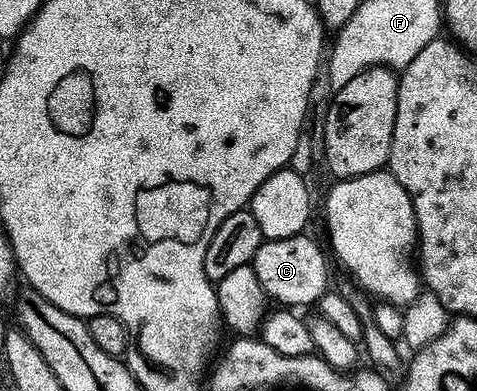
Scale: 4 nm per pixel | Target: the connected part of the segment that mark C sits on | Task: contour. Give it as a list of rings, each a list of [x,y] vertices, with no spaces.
[[[307,235],[264,240],[250,262],[251,269],[257,274],[257,282],[261,282],[264,294],[274,303],[276,300],[276,305],[311,304],[315,306],[329,290],[329,284],[327,284],[328,253],[325,248],[325,253],[323,253],[322,246],[313,237]]]

